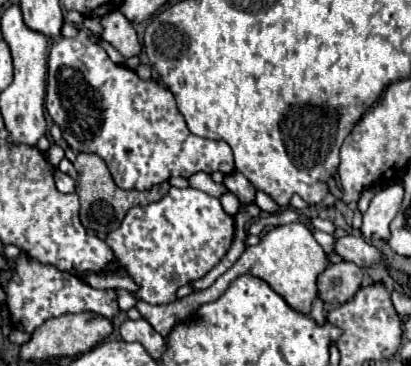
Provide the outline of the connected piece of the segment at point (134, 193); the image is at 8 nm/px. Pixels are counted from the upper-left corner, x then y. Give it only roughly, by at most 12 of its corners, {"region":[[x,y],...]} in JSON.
{"region":[[80,152],[76,194],[84,228],[104,238],[160,190],[122,190],[98,154]]}

